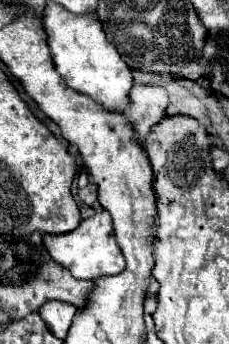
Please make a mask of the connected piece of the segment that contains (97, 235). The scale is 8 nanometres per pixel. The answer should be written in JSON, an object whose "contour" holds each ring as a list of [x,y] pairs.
{"contour":[[[106,211],[84,219],[72,233],[44,235],[44,245],[48,245],[48,251],[52,253],[52,257],[56,261],[60,261],[60,265],[64,265],[76,279],[94,281],[98,277],[118,275],[126,267],[124,255],[114,241],[112,223],[110,223],[110,217]]]}

